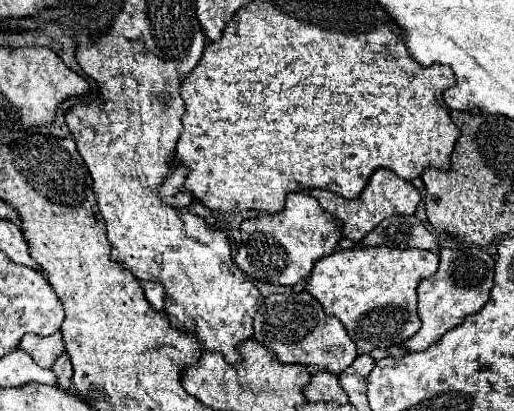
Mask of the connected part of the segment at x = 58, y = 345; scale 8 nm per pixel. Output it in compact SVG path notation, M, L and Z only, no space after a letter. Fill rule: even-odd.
M60 331L48 337L42 335L24 335L24 339L20 341L20 349L26 349L34 361L38 365L42 365L44 369L50 369L56 361L56 357L60 357L60 353L64 353L64 341Z

